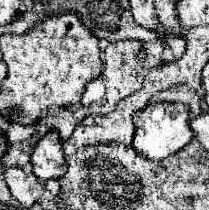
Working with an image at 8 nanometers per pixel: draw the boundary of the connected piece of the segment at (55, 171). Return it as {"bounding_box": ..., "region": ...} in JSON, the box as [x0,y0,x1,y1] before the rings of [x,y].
{"bounding_box":[31,130,65,184],"region":[[[49,130],[39,144],[35,146],[31,154],[33,174],[41,184],[45,184],[51,178],[59,178],[65,174],[65,158],[63,158],[63,146],[57,130]]]}

